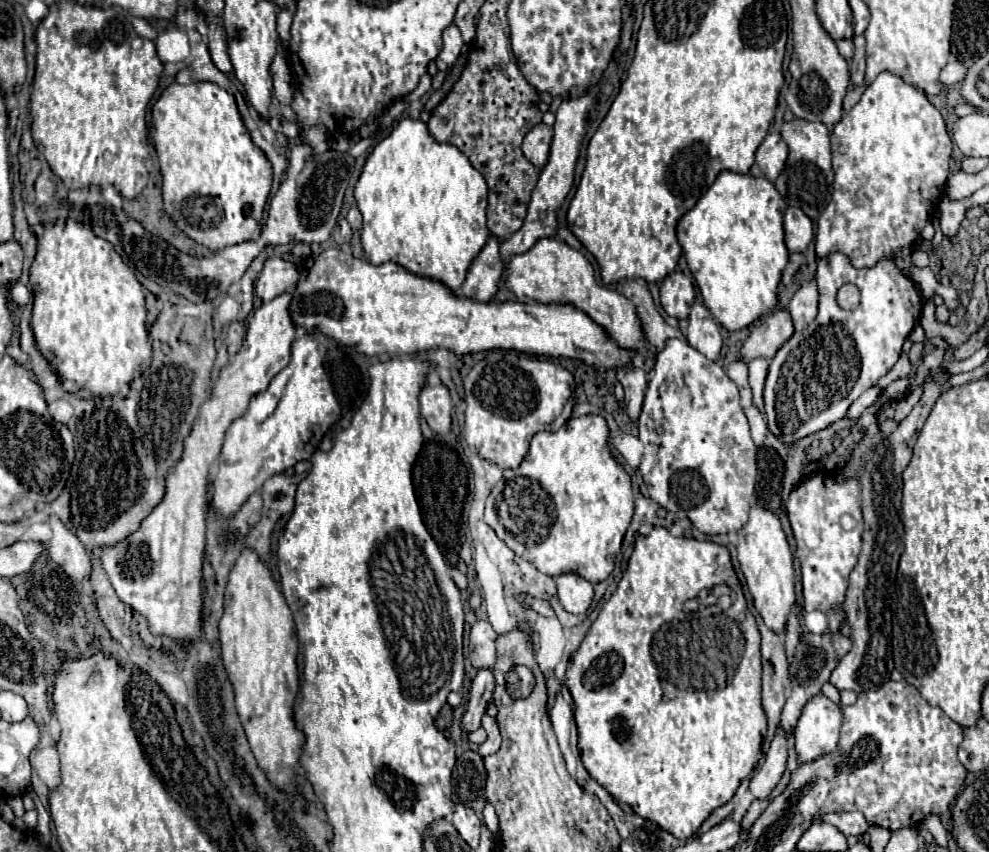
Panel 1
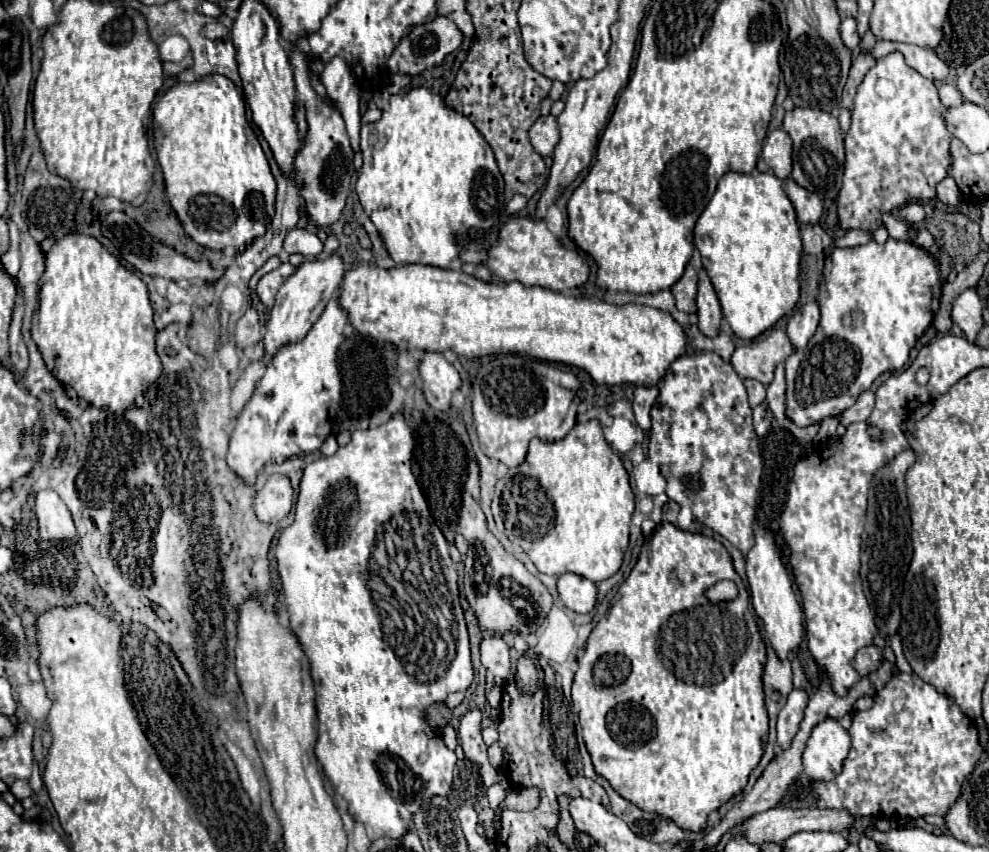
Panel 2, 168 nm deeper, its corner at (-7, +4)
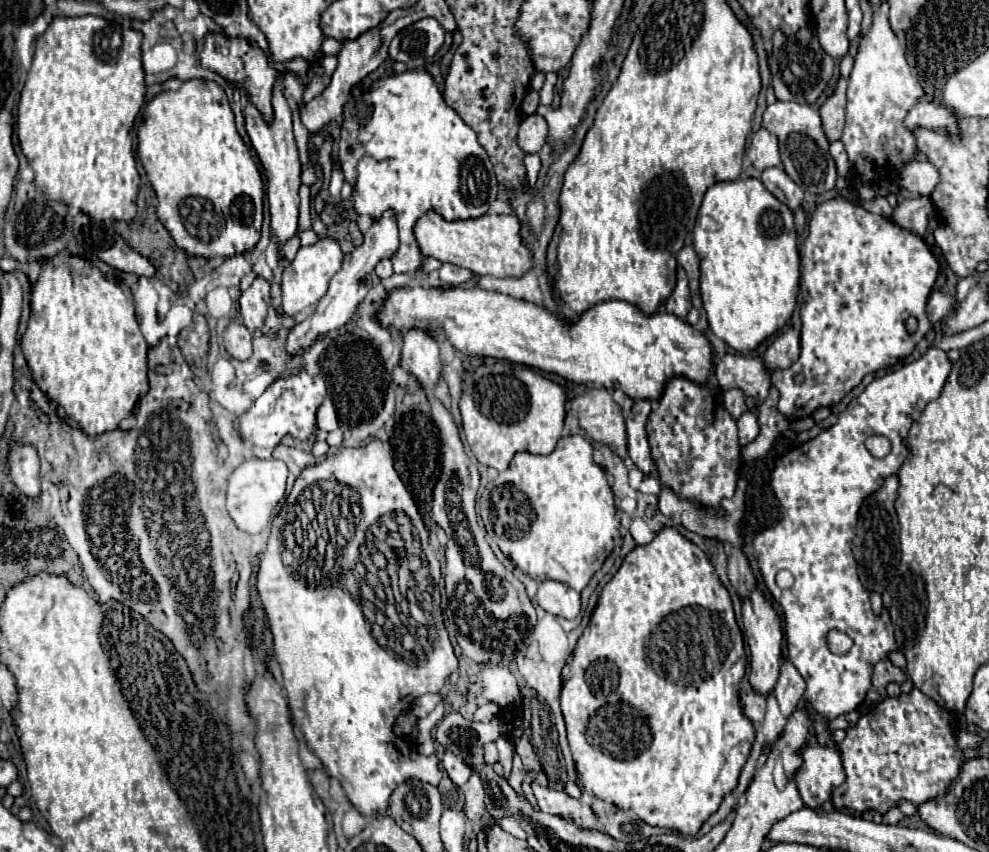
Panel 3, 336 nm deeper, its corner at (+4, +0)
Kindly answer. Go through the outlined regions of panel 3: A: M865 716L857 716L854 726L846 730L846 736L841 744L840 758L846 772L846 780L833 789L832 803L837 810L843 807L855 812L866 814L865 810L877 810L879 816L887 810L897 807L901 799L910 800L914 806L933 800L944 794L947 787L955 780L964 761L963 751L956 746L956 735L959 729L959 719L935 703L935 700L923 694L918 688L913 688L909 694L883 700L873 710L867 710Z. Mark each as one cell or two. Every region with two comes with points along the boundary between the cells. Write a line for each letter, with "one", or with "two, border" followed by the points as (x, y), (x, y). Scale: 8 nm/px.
A: one

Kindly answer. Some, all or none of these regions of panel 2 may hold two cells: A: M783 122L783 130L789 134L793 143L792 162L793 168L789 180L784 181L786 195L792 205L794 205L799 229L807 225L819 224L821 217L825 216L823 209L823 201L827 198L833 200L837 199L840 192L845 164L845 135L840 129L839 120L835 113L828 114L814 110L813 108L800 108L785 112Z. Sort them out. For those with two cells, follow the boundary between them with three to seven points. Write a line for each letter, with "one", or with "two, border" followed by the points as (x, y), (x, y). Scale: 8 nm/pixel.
A: two, border (789, 179), (791, 178), (807, 191), (811, 191), (821, 202)

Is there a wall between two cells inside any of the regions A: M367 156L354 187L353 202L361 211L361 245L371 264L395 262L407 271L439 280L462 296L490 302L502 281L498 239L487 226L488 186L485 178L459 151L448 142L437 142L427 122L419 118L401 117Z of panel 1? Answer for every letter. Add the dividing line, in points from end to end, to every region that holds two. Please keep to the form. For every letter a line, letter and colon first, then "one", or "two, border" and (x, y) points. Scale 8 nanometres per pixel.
A: two, border (490, 233), (483, 247), (470, 262), (460, 286), (460, 292)

